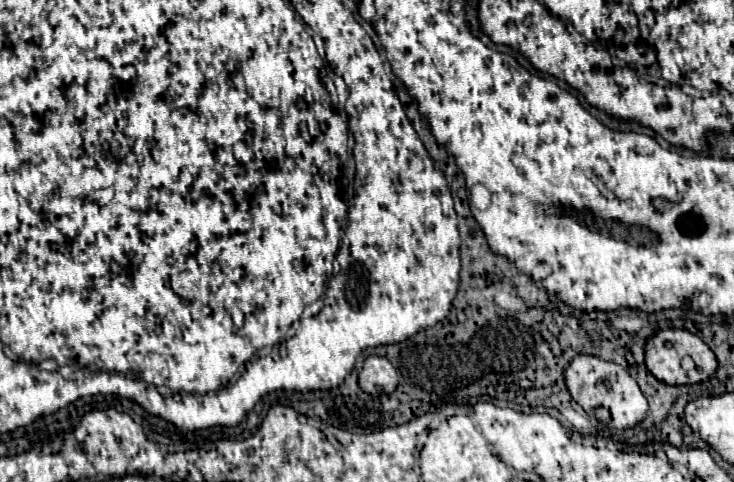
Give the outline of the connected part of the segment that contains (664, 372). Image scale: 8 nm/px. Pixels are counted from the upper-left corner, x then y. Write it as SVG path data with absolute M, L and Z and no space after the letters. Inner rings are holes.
M666 328L666 330L658 330L654 336L648 338L646 342L646 348L644 348L644 362L646 362L646 368L650 370L650 374L654 378L658 378L660 382L664 384L694 384L694 382L704 382L708 380L716 368L718 368L718 362L716 362L716 356L714 352L692 332L684 330L684 328ZM684 356L690 356L696 364L694 370L684 370L682 368L682 358Z

